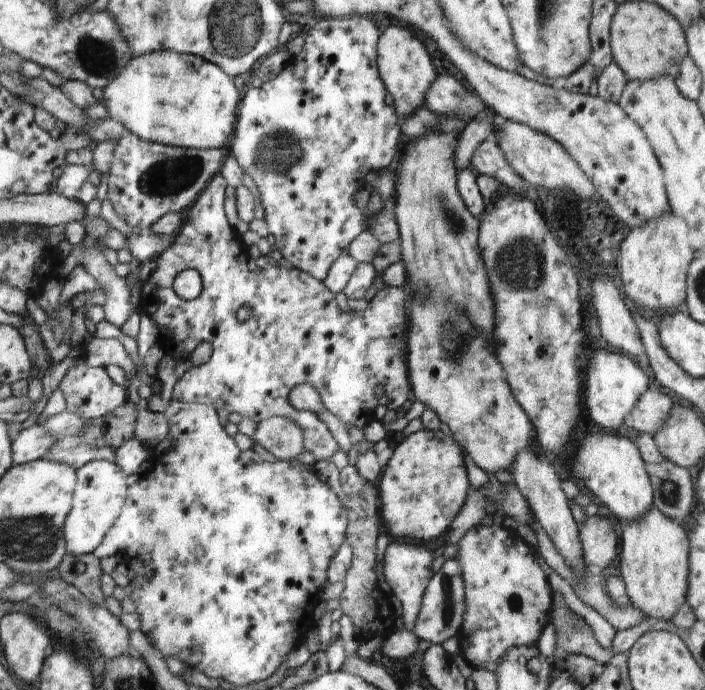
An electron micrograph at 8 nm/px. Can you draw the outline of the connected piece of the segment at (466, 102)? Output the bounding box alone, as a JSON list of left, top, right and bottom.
[423,73,486,124]

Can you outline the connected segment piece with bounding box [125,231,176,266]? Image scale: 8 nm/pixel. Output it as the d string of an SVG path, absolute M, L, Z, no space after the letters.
M152 231L140 236L129 237L125 248L128 248L133 258L140 262L140 266L148 260L156 260L174 241L176 234L161 236Z

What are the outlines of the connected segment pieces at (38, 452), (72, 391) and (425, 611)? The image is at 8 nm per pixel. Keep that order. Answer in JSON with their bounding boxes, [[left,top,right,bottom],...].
[[11,424,57,465],[59,346,128,421],[413,559,465,645]]

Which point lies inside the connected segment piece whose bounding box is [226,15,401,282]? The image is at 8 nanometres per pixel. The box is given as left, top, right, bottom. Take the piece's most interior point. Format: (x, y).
(315, 131)

